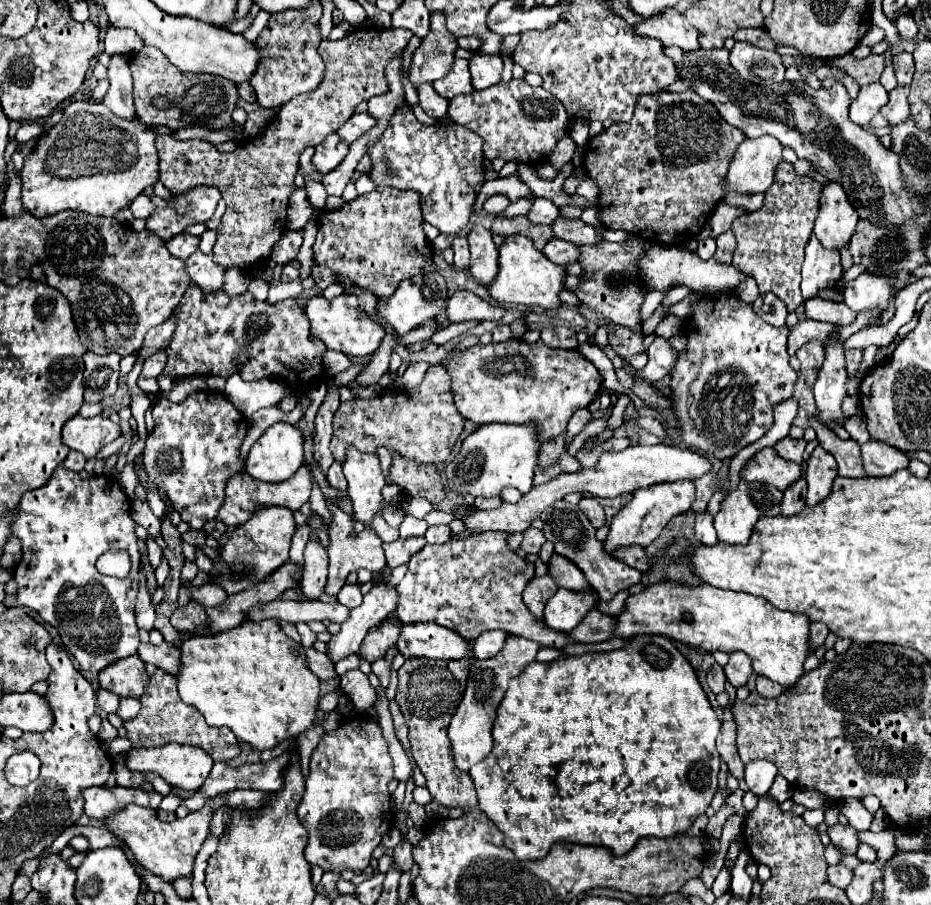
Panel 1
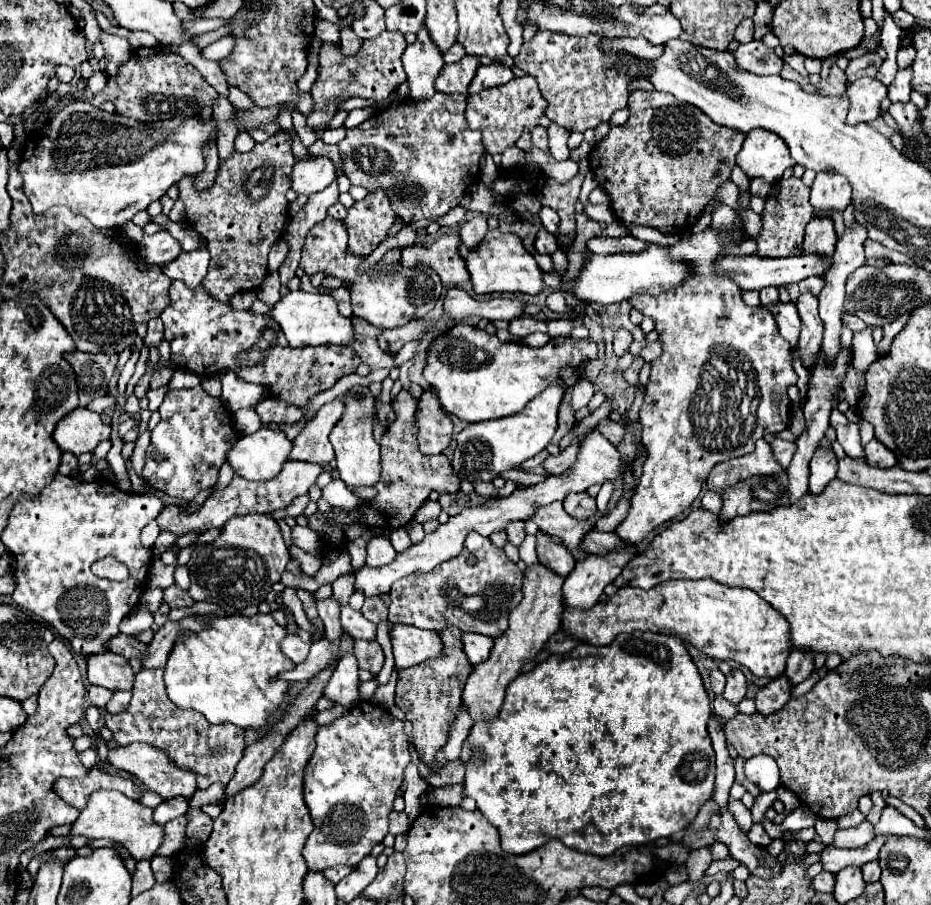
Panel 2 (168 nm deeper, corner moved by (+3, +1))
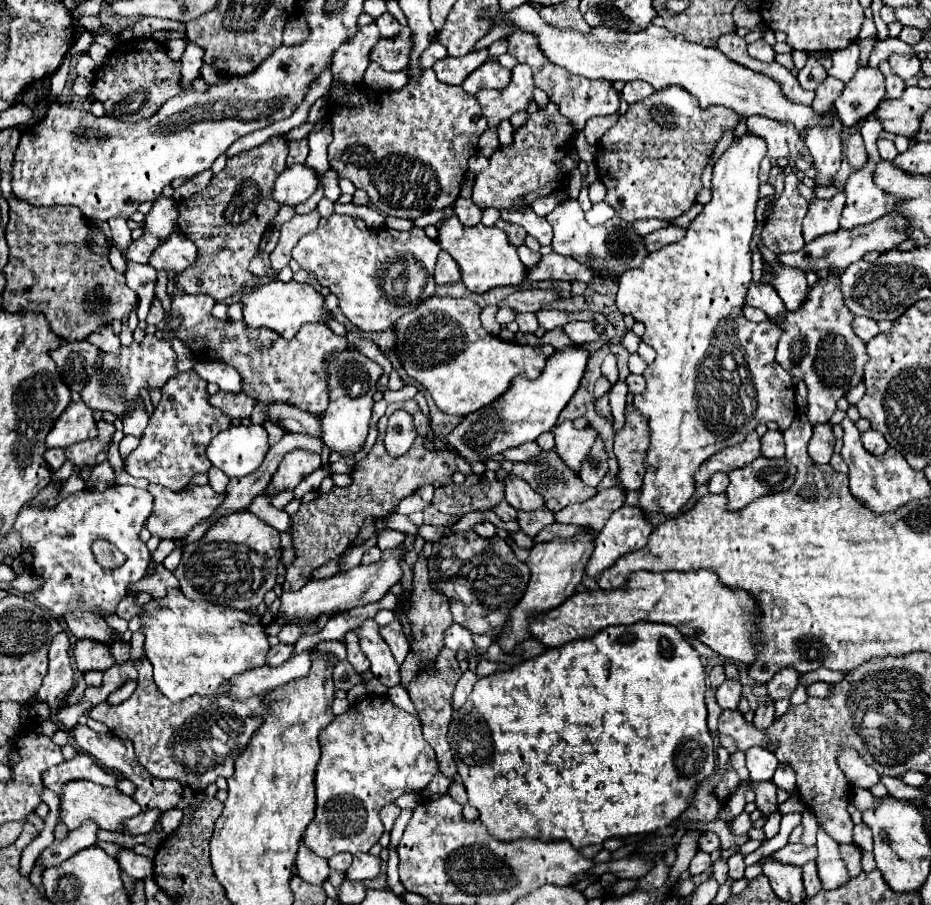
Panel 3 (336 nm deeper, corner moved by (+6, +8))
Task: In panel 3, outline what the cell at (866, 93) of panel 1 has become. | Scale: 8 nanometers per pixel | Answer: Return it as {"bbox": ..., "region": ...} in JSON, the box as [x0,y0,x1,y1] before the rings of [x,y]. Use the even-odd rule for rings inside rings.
{"bbox":[835,68,885,126],"region":[[[859,68],[843,94],[837,98],[835,108],[845,126],[855,126],[867,118],[877,104],[885,98],[885,76],[879,68]]]}

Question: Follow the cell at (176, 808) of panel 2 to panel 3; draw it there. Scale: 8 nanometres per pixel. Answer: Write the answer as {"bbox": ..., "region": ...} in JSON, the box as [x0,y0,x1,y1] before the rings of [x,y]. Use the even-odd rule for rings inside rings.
{"bbox":[125,810,159,836],"region":[[[147,810],[147,812],[141,812],[141,814],[133,816],[131,820],[127,820],[125,836],[137,836],[137,834],[151,832],[155,822],[157,822],[157,816],[159,816],[157,810]]]}

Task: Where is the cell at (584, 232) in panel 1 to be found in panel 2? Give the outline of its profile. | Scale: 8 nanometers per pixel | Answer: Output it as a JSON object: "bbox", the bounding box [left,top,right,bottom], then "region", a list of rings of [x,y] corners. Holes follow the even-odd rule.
{"bbox":[586,235,646,253],"region":[[[600,235],[600,237],[592,237],[588,239],[586,247],[592,251],[592,253],[634,253],[634,251],[640,251],[646,247],[644,241],[632,237],[632,235],[626,235],[626,237],[606,237],[606,235]]]}

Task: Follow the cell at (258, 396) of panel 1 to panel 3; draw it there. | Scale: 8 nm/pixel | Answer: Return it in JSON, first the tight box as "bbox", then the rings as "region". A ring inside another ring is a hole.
{"bbox":[193,362,241,392],"region":[[[197,362],[193,370],[203,378],[205,382],[217,384],[223,392],[241,392],[241,376],[235,368],[223,364],[223,362]]]}

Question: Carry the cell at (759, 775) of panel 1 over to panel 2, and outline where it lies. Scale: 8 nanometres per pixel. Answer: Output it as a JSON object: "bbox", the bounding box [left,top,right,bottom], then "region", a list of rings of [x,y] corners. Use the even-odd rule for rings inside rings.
{"bbox":[746,755,780,791],"region":[[[756,755],[746,761],[746,777],[752,781],[760,791],[772,791],[780,785],[780,771],[772,757]]]}

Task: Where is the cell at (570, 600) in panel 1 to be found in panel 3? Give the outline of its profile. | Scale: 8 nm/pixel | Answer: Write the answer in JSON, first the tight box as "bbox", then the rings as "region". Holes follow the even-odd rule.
{"bbox":[585,506,653,578],"region":[[[621,506],[611,514],[605,528],[597,534],[593,556],[585,568],[585,576],[597,578],[617,558],[639,550],[647,544],[653,524],[637,506]]]}

